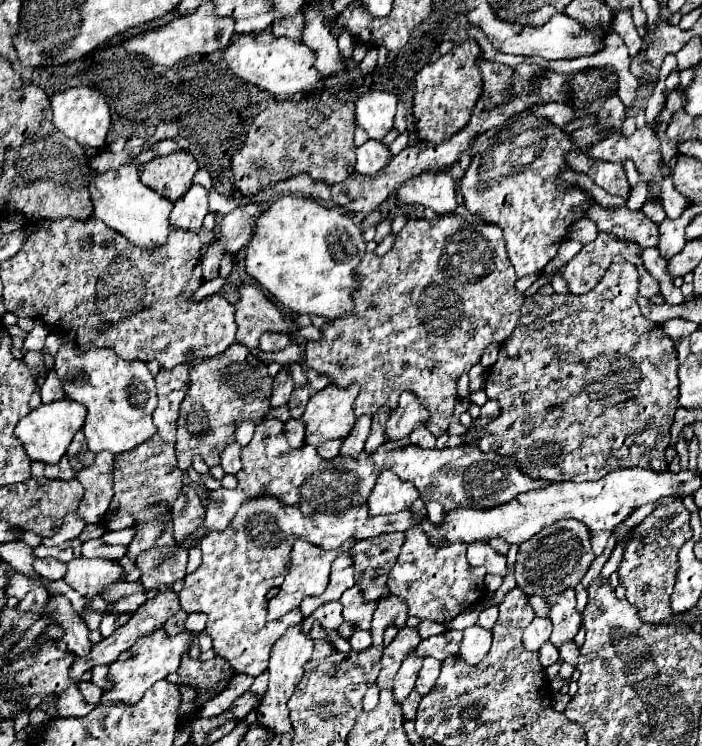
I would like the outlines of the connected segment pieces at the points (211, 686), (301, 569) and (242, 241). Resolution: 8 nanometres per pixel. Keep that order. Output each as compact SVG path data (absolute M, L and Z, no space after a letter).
M185 650L177 674L177 686L183 698L179 706L179 724L185 724L195 716L197 710L201 710L211 698L215 698L229 686L235 670L225 658L217 656L207 662L191 660Z
M295 540L293 544L293 552L291 552L291 566L289 572L285 576L285 582L281 584L281 592L269 600L269 610L267 610L267 620L277 620L279 616L297 610L299 604L303 602L303 598L307 596L319 596L325 592L327 584L329 584L329 570L333 560L339 556L341 550L321 550L305 540Z
M247 204L243 208L235 208L233 212L223 216L221 232L209 244L209 248L207 248L207 252L205 252L203 260L201 260L201 268L203 268L201 278L205 282L217 278L221 256L225 252L235 254L249 242L257 216L259 216L259 206L257 204Z

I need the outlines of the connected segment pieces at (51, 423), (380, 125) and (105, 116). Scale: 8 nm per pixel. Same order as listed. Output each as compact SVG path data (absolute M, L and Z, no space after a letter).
M69 398L59 400L59 402L51 402L51 404L41 404L39 408L31 410L31 414L27 414L15 426L15 436L23 444L29 460L43 462L43 464L57 464L61 460L61 456L65 454L67 446L71 444L75 432L81 430L85 414L87 414L85 406L77 404L75 400L69 400Z
M371 90L357 100L357 126L361 126L369 138L383 140L393 128L393 116L397 108L397 96L391 92Z
M79 86L59 92L51 98L51 108L53 108L53 124L59 132L63 132L69 138L75 138L85 148L105 146L105 138L111 126L111 112L105 96L99 90L89 86Z

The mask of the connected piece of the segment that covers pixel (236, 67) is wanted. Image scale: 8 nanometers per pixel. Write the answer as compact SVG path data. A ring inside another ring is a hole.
M259 32L259 34L237 34L231 44L223 50L223 60L227 62L229 70L235 72L237 78L259 86L275 96L287 98L295 92L309 92L311 96L319 98L323 94L323 82L319 70L315 70L315 52L301 42L293 42L291 38L275 36L273 32Z

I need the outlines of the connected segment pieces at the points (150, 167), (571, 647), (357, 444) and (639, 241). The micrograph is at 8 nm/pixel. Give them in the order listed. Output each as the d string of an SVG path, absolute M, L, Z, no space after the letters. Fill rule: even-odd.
M177 150L139 166L139 178L145 186L175 202L191 188L197 170L199 166L193 154L187 150Z
M573 640L563 642L557 650L559 650L559 656L561 656L561 660L563 660L563 662L567 662L567 664L573 664L573 666L575 666L577 656L579 656L579 648L577 648L577 644L575 644Z
M367 416L357 418L357 422L355 422L355 426L353 426L353 430L351 430L351 434L343 440L341 454L343 454L343 456L351 456L351 458L359 456L359 454L363 452L363 444L365 444L365 440L367 440L369 430L371 430L371 418L367 418Z
M593 202L591 210L587 210L587 218L597 222L601 232L613 234L625 242L635 242L639 248L659 246L659 226L643 212L631 212L629 208L603 210L597 202Z

